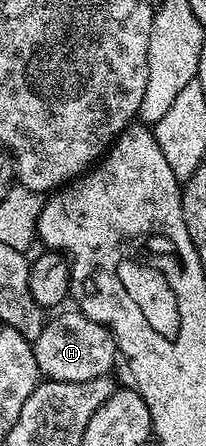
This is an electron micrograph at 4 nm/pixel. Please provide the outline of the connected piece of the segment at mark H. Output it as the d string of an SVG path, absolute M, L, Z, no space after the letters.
M80 311L61 312L45 321L40 336L32 342L39 373L47 380L60 382L88 382L107 375L114 359L117 361L120 356L114 335L103 324L92 322L92 318Z

